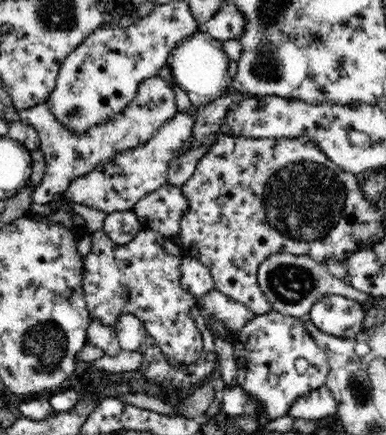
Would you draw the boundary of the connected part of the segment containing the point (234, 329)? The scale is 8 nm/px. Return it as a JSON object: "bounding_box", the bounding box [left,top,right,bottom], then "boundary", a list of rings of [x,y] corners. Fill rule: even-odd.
{"bounding_box":[197,291,255,335],"boundary":[[[209,291],[209,295],[199,297],[197,305],[203,307],[209,315],[217,317],[235,335],[255,317],[255,313],[247,305],[241,305],[239,301],[233,301],[219,291]]]}

